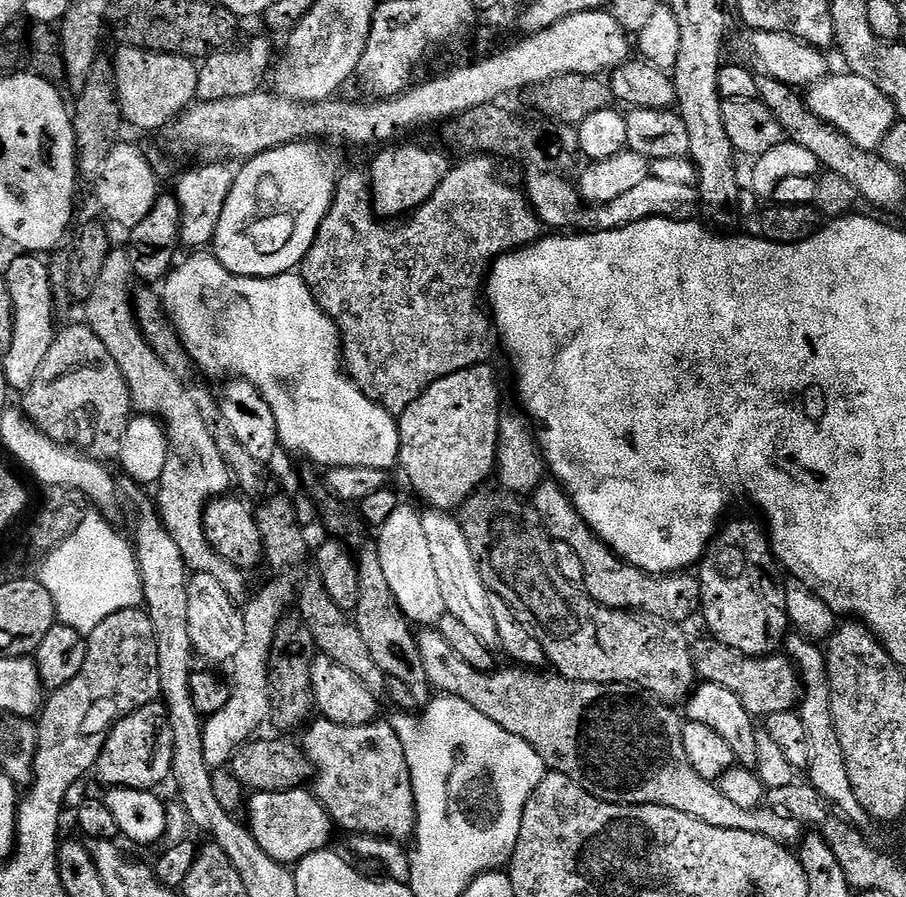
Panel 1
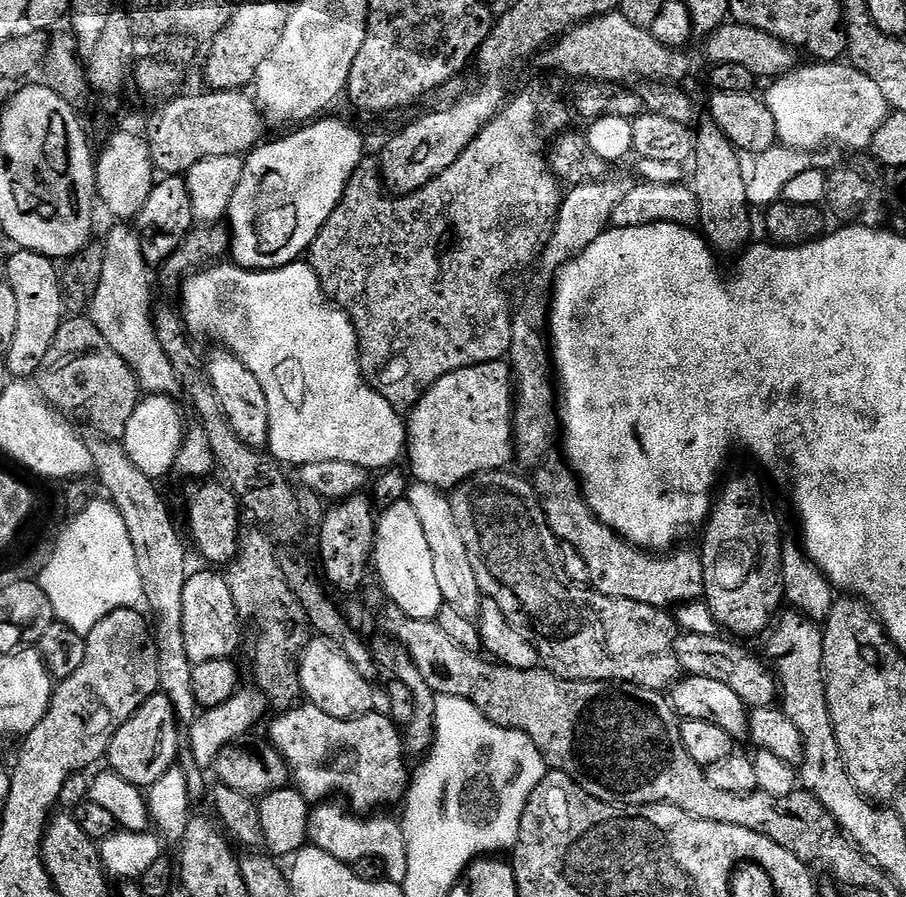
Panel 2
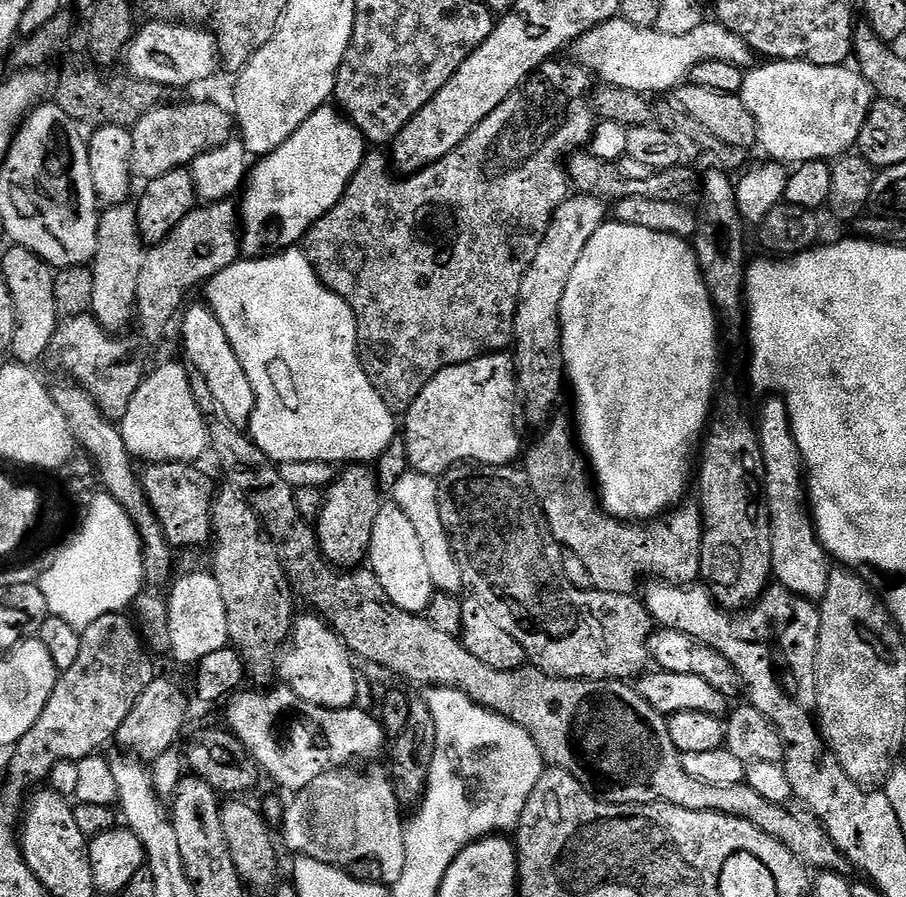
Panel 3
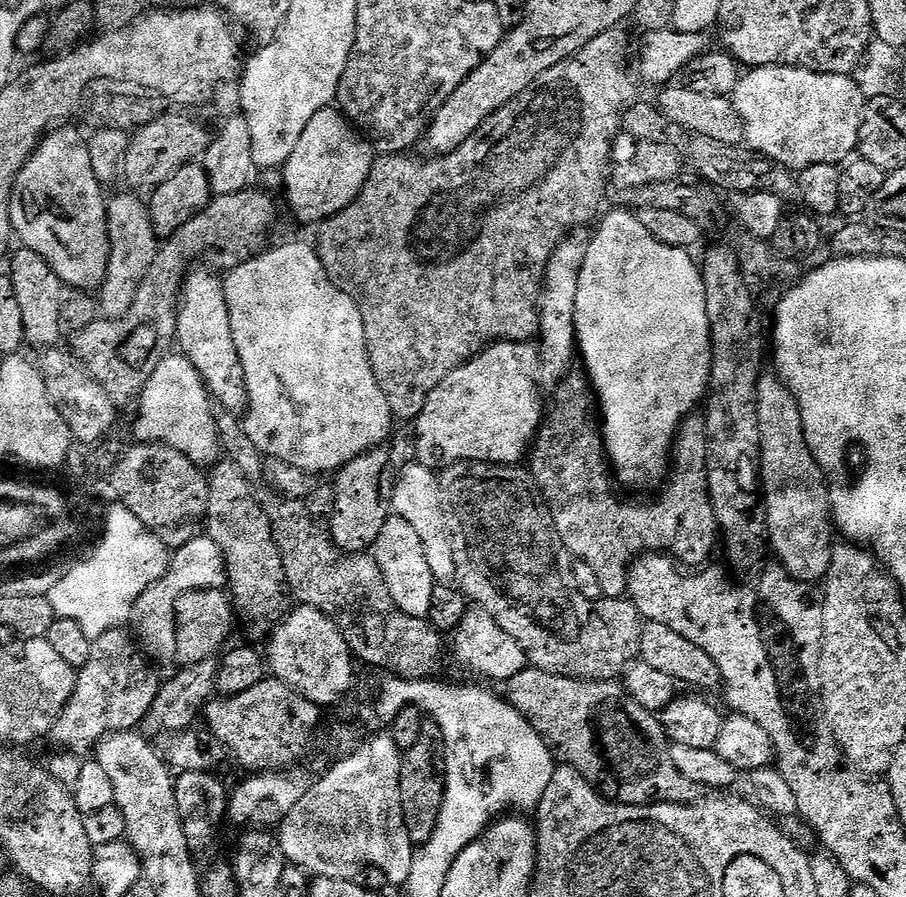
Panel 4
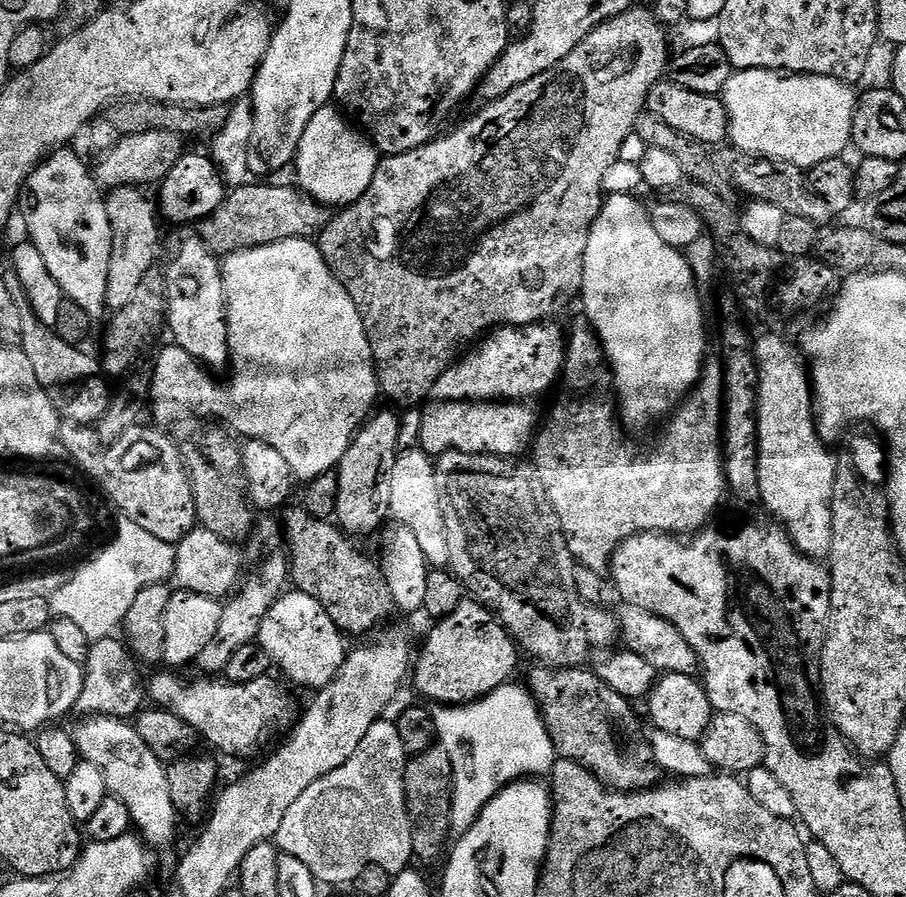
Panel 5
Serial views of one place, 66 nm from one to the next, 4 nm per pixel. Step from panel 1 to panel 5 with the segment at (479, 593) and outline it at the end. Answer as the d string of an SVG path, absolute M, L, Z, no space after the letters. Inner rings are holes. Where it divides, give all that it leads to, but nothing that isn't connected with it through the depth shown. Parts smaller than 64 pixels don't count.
M404 450L392 463L388 471L388 489L390 502L388 511L391 519L401 528L408 528L422 548L427 563L433 569L448 568L448 547L446 532L442 522L442 508L438 502L438 486L436 485L436 466L433 457L423 450Z

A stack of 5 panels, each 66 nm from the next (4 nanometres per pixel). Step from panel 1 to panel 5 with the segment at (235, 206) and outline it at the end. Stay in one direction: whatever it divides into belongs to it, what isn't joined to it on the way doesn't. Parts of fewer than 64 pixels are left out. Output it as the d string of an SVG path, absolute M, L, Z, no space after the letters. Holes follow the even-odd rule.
M325 106L310 118L300 139L294 161L295 183L301 193L319 204L347 206L366 194L380 161L372 141L361 135L335 107Z

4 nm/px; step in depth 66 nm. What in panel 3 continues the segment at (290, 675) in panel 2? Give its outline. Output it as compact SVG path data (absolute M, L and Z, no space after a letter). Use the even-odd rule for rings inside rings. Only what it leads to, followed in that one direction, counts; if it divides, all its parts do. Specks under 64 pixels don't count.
M235 487L221 491L214 502L214 532L220 535L220 549L216 552L216 568L214 575L218 586L222 586L222 598L226 598L226 610L230 622L230 644L244 660L249 677L257 680L257 685L268 686L272 679L278 676L278 661L282 656L282 649L289 643L294 631L294 621L297 619L296 604L298 597L292 591L292 584L284 569L278 546L274 538L261 522L260 515L252 509L248 497Z

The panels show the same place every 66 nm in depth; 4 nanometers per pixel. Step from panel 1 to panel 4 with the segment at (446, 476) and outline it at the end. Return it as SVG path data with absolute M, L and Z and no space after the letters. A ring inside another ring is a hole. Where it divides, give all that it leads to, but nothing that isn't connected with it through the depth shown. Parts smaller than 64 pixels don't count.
M505 340L491 344L470 362L458 366L428 395L419 416L414 421L416 460L433 470L449 464L475 462L477 464L519 465L529 455L536 431L540 429L542 391L537 384L540 350L535 343Z

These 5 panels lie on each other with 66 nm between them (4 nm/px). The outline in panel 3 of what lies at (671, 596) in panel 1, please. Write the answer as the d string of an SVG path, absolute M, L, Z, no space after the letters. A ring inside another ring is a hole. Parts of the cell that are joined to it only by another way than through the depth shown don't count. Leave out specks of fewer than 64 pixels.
M556 414L539 433L540 438L532 449L527 449L522 460L522 470L532 481L532 489L548 519L550 530L558 543L567 551L582 558L583 564L590 570L593 589L610 594L633 595L643 576L659 578L669 584L692 586L701 579L702 542L704 538L704 514L695 503L681 503L671 512L651 521L629 522L619 520L605 510L600 503L597 485L590 471L590 465L578 443L578 432L573 421Z

